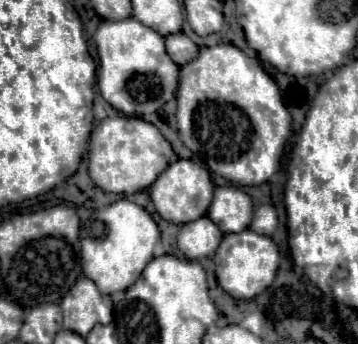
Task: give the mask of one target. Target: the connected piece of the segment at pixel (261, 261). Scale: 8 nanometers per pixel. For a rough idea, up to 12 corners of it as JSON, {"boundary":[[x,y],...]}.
{"boundary":[[250,229],[224,235],[218,285],[252,299],[274,281],[280,253]]}

